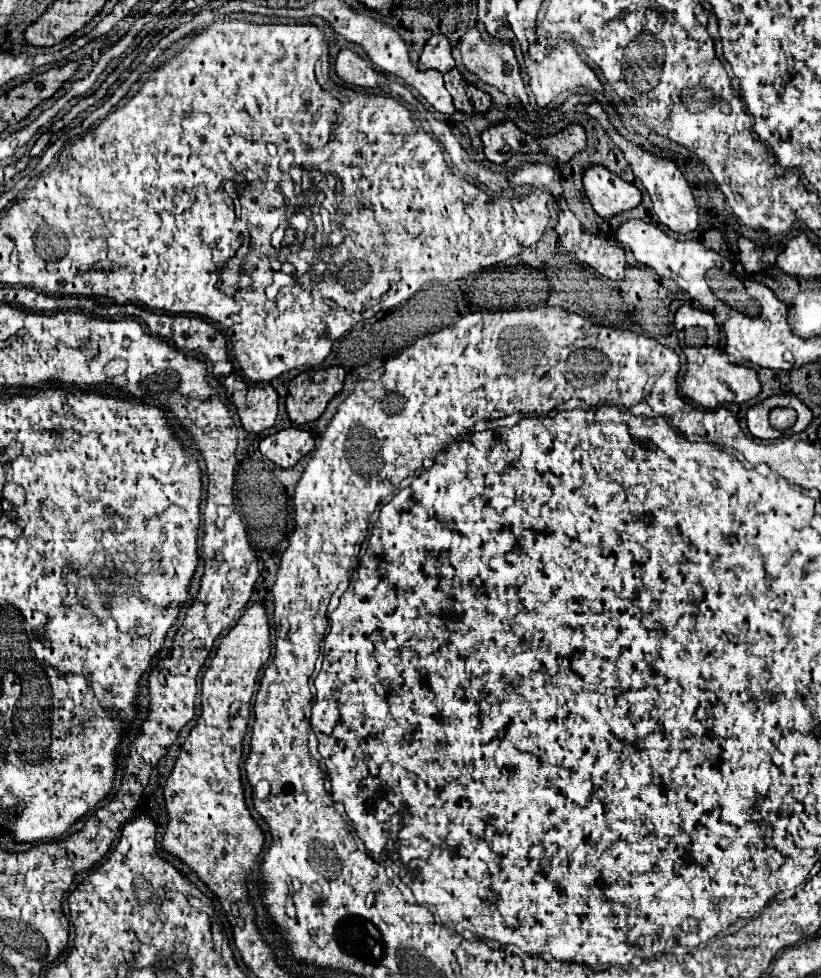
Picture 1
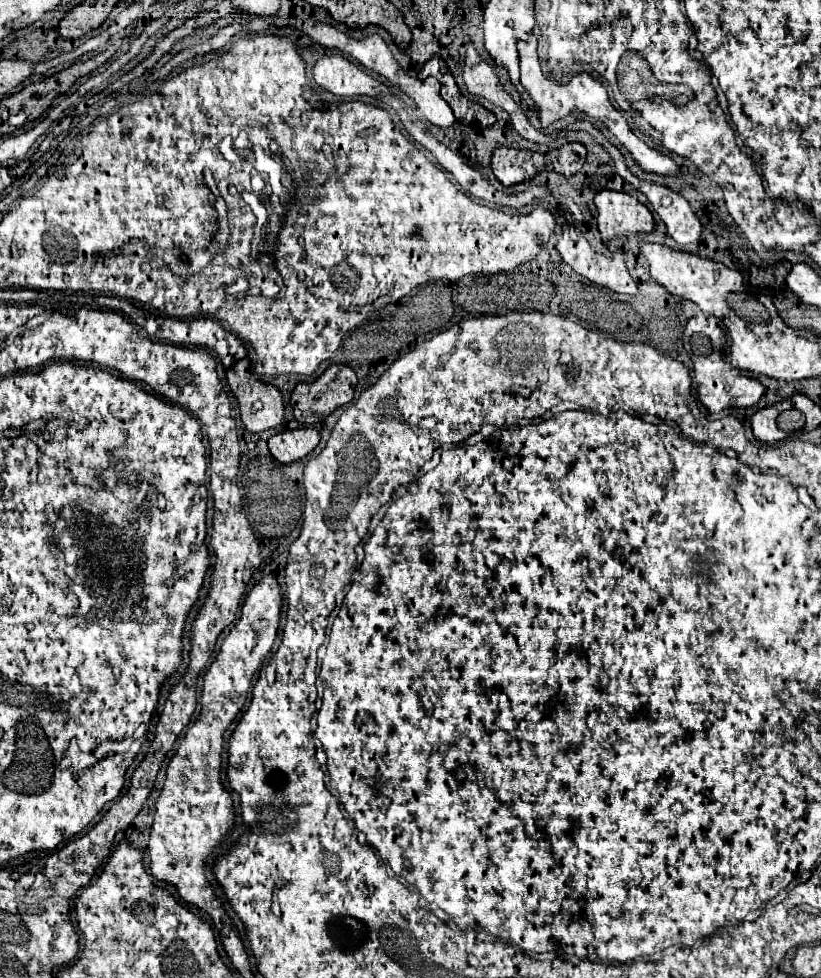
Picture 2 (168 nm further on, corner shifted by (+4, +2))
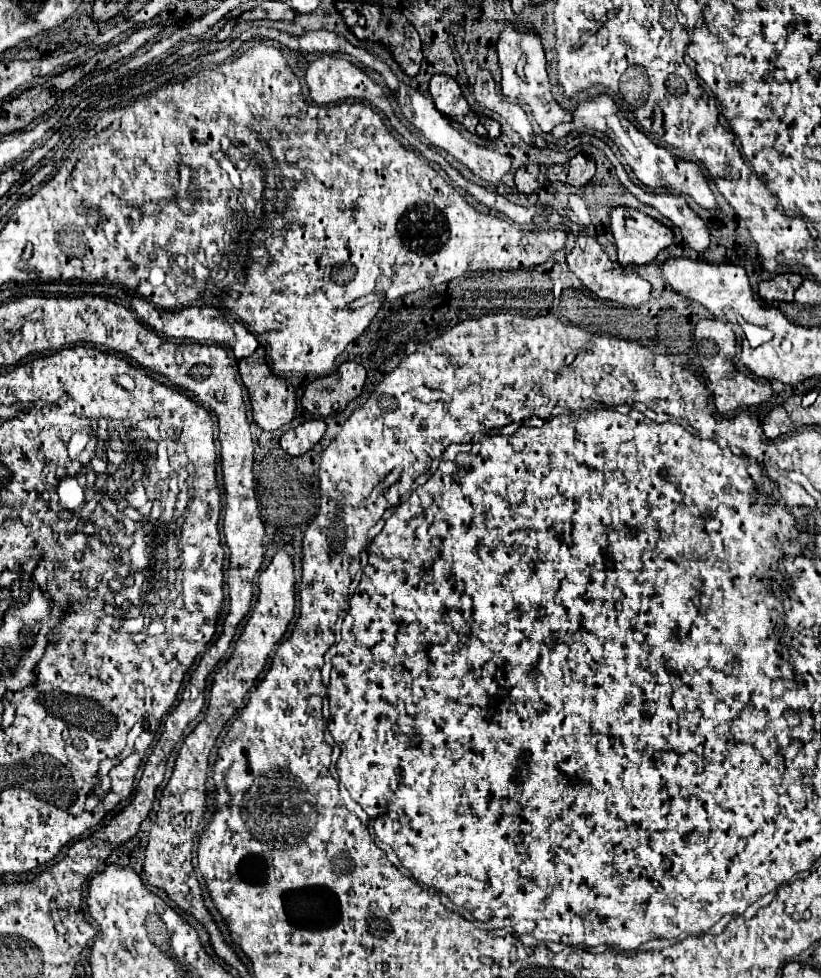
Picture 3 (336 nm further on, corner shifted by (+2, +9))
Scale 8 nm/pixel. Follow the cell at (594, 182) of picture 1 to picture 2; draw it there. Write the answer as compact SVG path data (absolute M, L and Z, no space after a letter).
M602 190L594 202L598 208L598 230L604 242L656 230L652 212L630 194Z

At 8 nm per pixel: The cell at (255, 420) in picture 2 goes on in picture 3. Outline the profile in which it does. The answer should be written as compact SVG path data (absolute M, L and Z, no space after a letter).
M258 347L250 357L244 357L238 361L238 371L240 371L240 377L242 377L242 383L244 387L248 389L248 395L250 395L250 403L252 403L252 419L264 429L264 431L276 431L280 429L282 425L290 423L294 419L294 413L296 413L296 393L294 393L294 387L290 383L286 383L284 379L276 377L268 365L266 365L266 359L264 359L264 349Z

